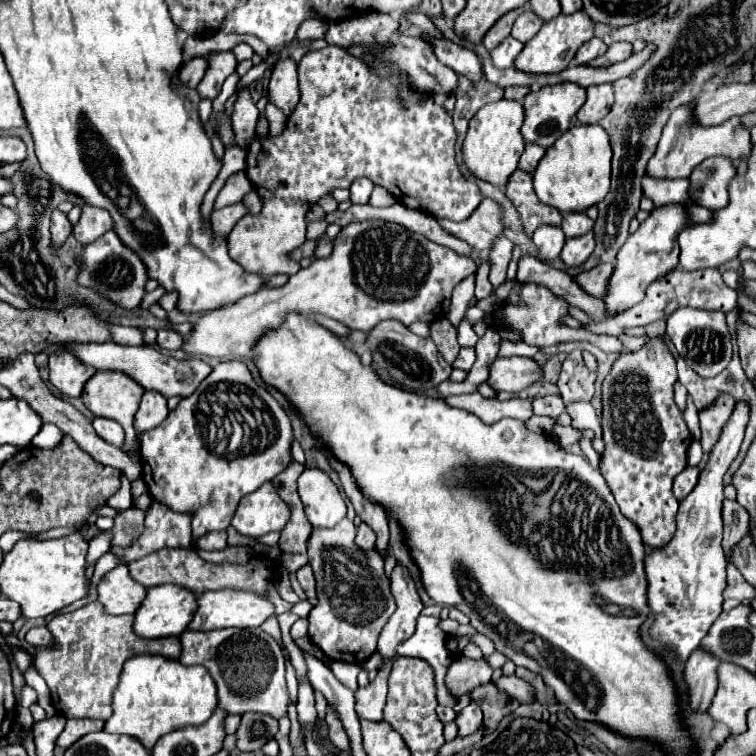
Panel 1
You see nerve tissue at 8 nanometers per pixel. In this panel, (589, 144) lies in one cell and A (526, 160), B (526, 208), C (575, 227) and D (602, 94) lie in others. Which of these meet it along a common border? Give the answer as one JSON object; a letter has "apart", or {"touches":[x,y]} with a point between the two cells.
{"A":{"touches":[539,161]},"B":{"touches":[541,200]},"C":{"touches":[574,211]},"D":{"touches":[588,123]}}

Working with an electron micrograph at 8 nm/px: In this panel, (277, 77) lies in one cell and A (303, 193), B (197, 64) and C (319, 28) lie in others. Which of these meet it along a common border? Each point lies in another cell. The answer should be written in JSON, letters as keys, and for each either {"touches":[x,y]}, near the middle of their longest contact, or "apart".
{"A":{"touches":[298,90]},"B":"apart","C":"apart"}

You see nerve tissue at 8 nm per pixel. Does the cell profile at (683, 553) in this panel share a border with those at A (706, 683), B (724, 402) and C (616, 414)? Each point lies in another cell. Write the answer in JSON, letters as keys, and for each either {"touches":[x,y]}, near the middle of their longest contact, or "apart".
{"A":{"touches":[691,653]},"B":{"touches":[722,429]},"C":{"touches":[675,529]}}

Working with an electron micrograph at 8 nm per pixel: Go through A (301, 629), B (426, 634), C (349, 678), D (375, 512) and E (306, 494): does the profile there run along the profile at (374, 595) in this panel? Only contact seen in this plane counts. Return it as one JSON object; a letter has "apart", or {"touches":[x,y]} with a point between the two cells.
{"A":{"touches":[308,626]},"B":"apart","C":{"touches":[346,662]},"D":{"touches":[379,553]},"E":{"touches":[329,527]}}

